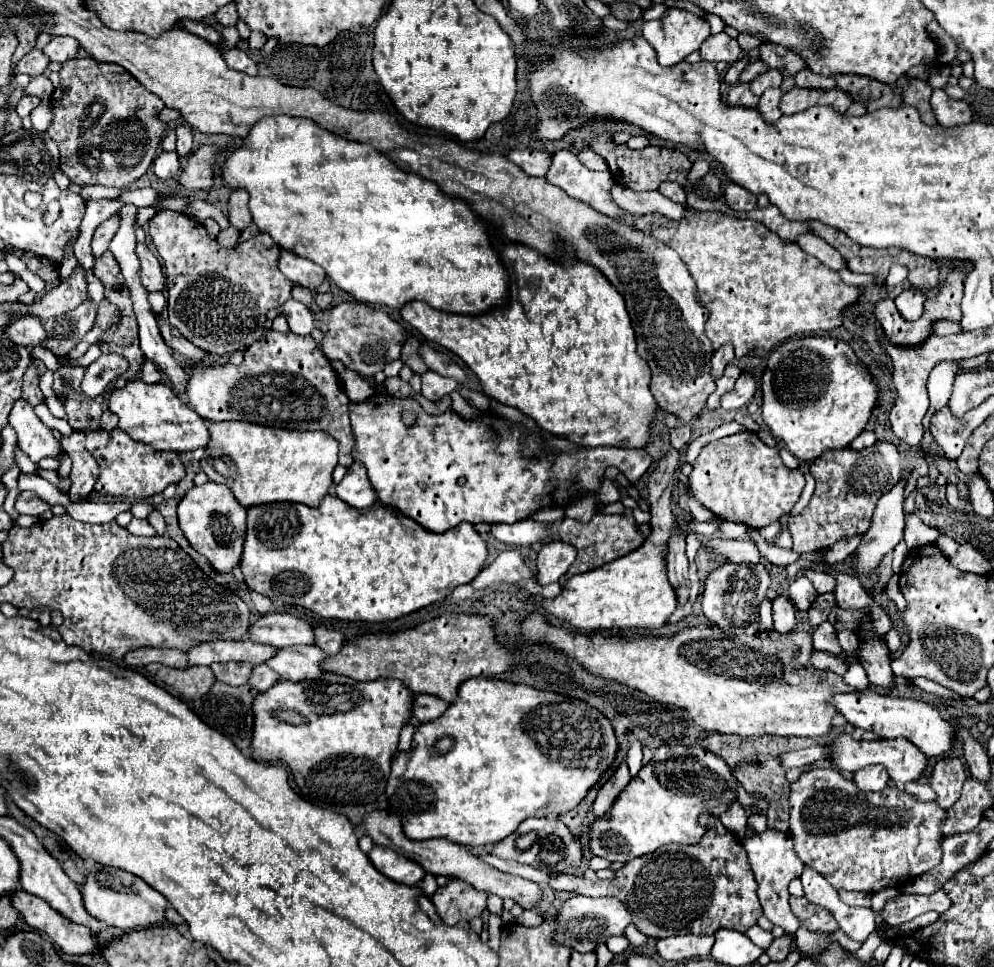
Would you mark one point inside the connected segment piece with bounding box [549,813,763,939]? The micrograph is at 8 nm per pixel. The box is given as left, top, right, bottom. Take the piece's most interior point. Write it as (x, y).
(697, 889)

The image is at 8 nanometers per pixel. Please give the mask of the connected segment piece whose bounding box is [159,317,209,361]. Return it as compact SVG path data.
M159 317L159 327L161 327L161 335L163 335L167 347L171 347L173 351L185 355L187 359L191 359L191 361L203 361L203 357L209 355L207 351L201 351L201 349L193 347L193 343L189 343L177 329L169 327L169 323L165 323L161 317Z

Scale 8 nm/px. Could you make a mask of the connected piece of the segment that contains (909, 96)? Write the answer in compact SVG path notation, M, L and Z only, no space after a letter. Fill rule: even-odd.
M907 75L901 77L897 85L903 87L903 103L913 105L915 109L919 109L921 121L935 127L937 119L935 119L935 113L933 113L931 103L929 103L929 97L933 93L931 85L927 81L921 81L921 79L909 79Z

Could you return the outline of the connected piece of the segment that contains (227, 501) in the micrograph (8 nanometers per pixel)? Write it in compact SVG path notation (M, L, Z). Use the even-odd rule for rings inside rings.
M213 481L191 487L177 505L177 519L191 547L205 555L219 573L229 573L239 563L245 539L245 507L233 499L233 493L227 487Z

